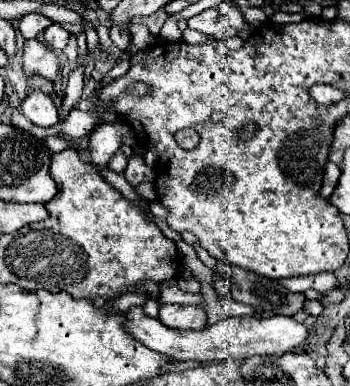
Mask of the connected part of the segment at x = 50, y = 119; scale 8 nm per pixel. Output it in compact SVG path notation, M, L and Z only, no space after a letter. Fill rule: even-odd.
M34 91L24 99L22 113L40 127L54 127L58 123L58 111L54 101L40 91Z

